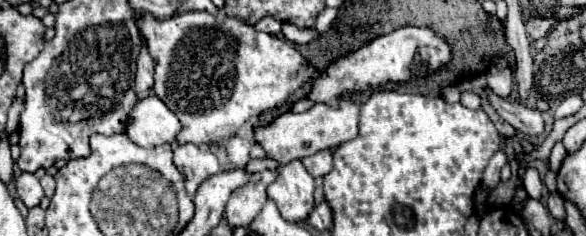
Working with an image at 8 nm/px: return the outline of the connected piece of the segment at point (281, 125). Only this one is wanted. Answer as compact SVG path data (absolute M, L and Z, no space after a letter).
M342 99L338 109L332 109L330 105L324 103L316 103L312 109L304 113L286 111L280 117L276 117L270 125L258 127L254 131L254 139L270 159L276 159L280 165L286 165L294 159L302 159L324 149L334 149L340 143L354 139L358 135L358 111L360 105L348 99Z

